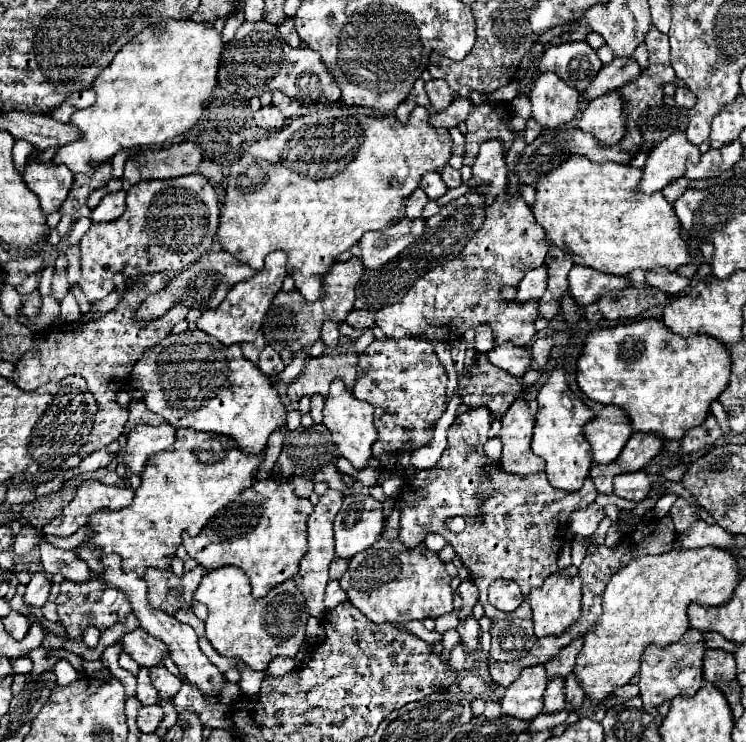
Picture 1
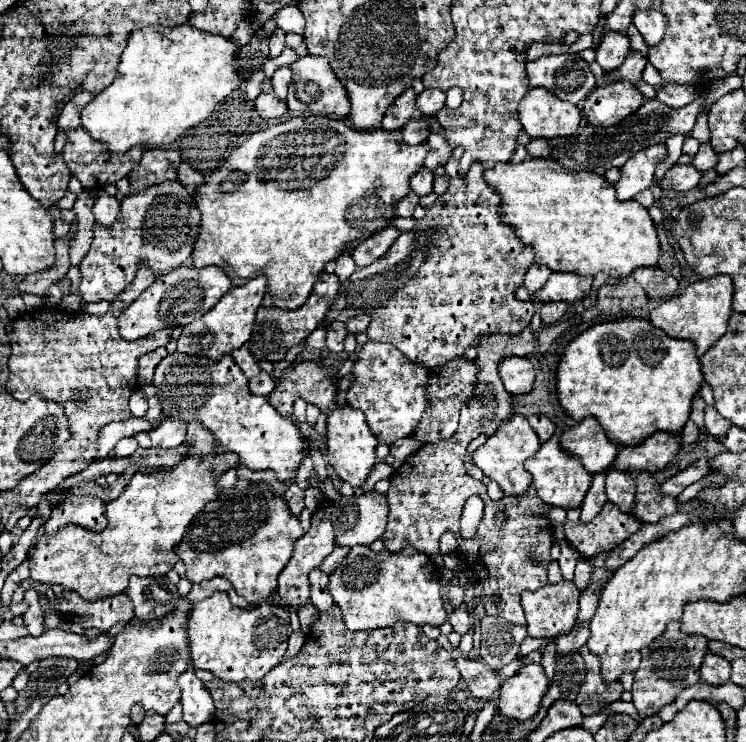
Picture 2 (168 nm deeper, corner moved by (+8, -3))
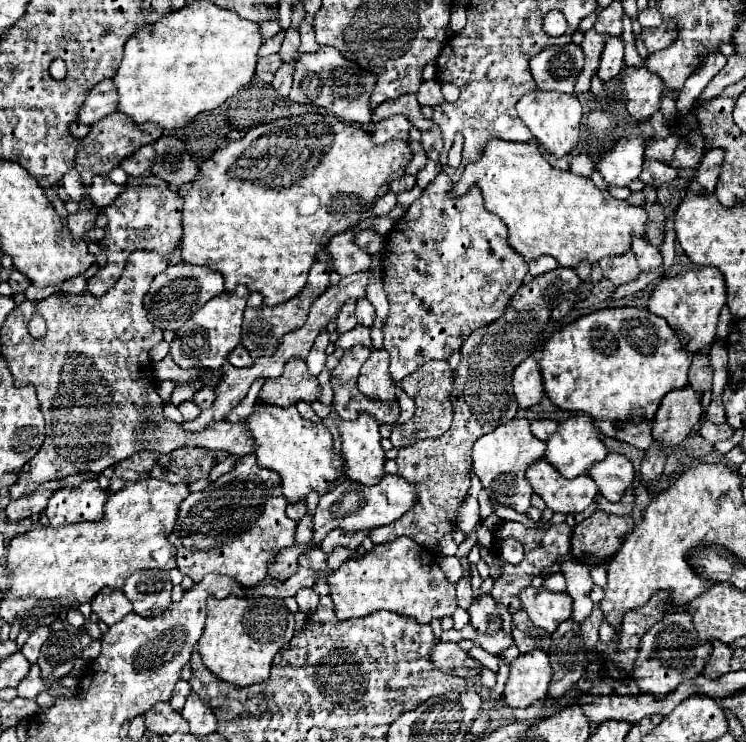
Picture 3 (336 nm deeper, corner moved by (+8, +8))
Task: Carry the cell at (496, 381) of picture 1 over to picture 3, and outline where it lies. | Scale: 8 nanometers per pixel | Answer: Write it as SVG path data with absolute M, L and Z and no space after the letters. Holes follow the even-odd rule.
M428 361L426 365L420 365L414 373L406 375L400 381L402 389L406 395L410 395L416 401L416 413L410 421L402 425L392 427L390 441L396 449L408 447L420 439L430 439L430 437L440 437L452 423L452 385L454 385L454 371L448 361Z

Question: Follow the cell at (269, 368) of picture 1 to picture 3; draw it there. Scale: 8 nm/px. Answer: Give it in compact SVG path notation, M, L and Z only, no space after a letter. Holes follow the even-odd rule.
M264 377L260 379L260 381L254 381L252 383L252 387L250 387L250 391L248 391L248 395L230 411L230 415L226 417L228 421L232 421L232 423L238 423L238 421L244 421L248 415L250 415L250 411L252 411L252 405L256 403L256 397L258 397L258 393L260 393L260 389L262 389L262 385L264 385Z

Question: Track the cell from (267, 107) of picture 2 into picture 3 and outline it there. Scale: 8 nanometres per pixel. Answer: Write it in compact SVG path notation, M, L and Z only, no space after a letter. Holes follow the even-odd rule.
M280 65L280 69L274 75L272 81L272 89L280 95L280 97L288 97L290 87L292 87L292 73L294 73L294 65Z

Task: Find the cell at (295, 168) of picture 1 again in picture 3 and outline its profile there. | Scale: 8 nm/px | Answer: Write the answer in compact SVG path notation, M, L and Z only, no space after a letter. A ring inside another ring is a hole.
M332 113L284 117L250 127L246 133L232 129L220 139L218 147L220 149L206 153L202 145L202 151L194 159L198 165L198 179L178 189L184 197L182 261L206 265L222 273L228 291L234 291L234 287L242 283L250 291L262 293L266 305L278 305L296 297L306 285L316 253L324 251L334 235L354 227L376 199L388 191L390 181L404 175L412 159L412 149L406 141L394 139L376 145L368 131L344 123Z

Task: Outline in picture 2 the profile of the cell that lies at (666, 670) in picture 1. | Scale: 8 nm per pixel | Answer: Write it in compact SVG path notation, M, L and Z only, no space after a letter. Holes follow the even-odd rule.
M670 622L666 632L658 636L648 648L642 652L640 668L634 674L632 686L632 704L642 716L656 714L662 706L672 704L676 696L688 688L698 684L700 680L700 664L708 652L708 640L704 636L688 636L680 632L680 622ZM674 638L674 640L670 640Z

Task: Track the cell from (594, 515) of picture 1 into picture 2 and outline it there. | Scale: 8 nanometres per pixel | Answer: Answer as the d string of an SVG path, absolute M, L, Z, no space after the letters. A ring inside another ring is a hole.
M606 502L592 524L566 522L566 540L582 558L592 558L598 552L610 552L638 528L640 522L632 514L624 514L612 502Z

